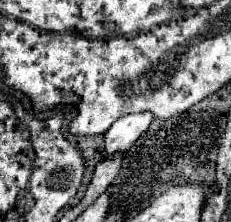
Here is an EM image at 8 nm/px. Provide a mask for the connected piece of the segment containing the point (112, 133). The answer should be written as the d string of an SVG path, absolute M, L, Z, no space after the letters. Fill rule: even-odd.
M152 112L126 114L118 118L106 132L106 156L112 156L114 152L126 152L148 130L152 120Z

